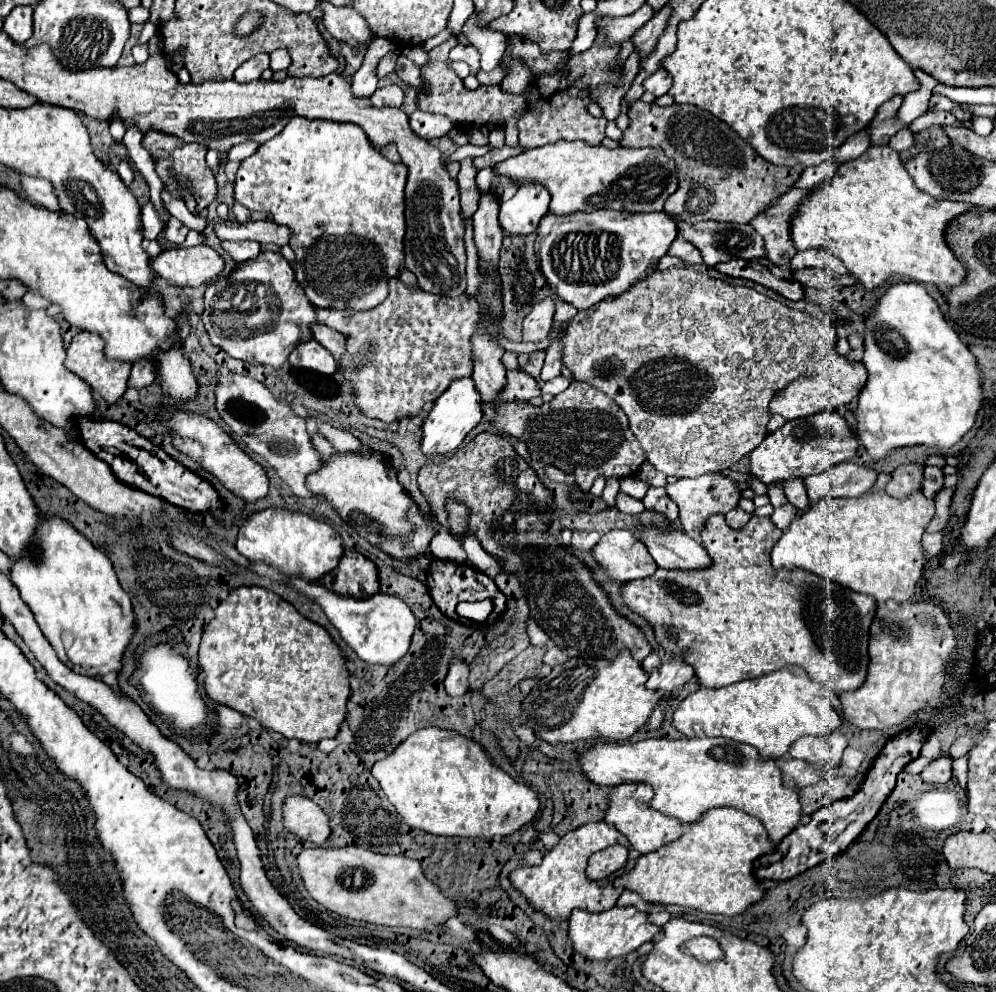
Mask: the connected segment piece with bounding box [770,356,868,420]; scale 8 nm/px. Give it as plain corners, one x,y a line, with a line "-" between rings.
834,356
832,364
828,364
814,378
794,380
792,384
788,384
788,388
784,388
784,392
778,392
770,402
770,412
780,414
786,420
796,420
804,416
814,416
818,412
838,410
840,406
848,406
850,402
858,400
858,394
866,380
868,380
868,370
862,362
852,362
846,356

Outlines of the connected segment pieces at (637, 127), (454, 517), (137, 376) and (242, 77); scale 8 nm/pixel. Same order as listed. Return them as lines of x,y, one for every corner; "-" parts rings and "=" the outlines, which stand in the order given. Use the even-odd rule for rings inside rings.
636,100
636,104
632,102
628,108
628,118
630,124
620,138
620,146
662,148
664,154
676,162
678,190
668,196
664,212
688,224
704,220
750,224
752,218
770,208
800,178
800,174
788,166
766,162
728,124
696,106
672,104
660,108
=
446,498
444,504
446,512
448,512
448,534
454,536
456,540
460,540
466,532
468,532
468,516
470,516
470,508
454,498
=
142,358
132,366
132,374
130,374
130,386
134,388
142,388
154,382
156,378
156,360
154,358
=
260,54
260,56
254,56
252,60
246,60
234,72
234,80
236,82
254,82
254,80
260,79
263,71
268,69
268,62
270,62
268,54

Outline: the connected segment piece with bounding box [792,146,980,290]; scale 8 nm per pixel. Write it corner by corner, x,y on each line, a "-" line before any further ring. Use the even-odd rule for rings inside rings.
870,146
868,152
862,156
840,164
828,184
818,184
814,192
810,192
798,212
792,218
792,240
796,250
808,248
824,248
826,252
834,254
846,270
860,280
866,290
880,288
890,276
902,276
912,282
924,282
934,286
954,288
964,284
966,268
958,262
952,250
946,244
946,228
958,216
980,210
974,204
966,202
950,202
950,200
936,200
930,194
918,190
906,172
898,152
892,152
890,146

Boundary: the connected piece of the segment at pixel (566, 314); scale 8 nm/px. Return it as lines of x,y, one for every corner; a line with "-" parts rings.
556,298
556,314
554,314
554,322
556,322
556,324
560,324
560,322
564,322
564,320
570,320
570,318
574,318
576,314
578,314
576,308
572,308
570,304
564,304
564,300

